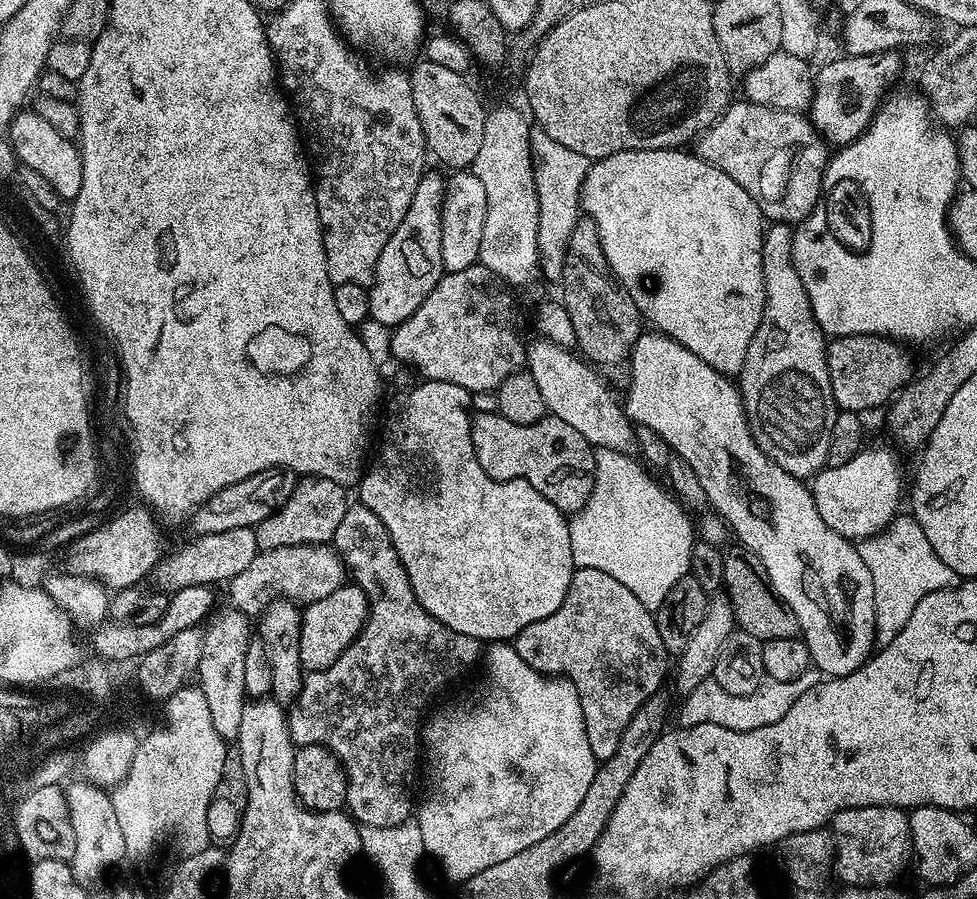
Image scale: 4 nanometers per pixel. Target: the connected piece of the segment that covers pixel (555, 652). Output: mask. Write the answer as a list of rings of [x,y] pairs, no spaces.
[[[577,568],[572,574],[570,590],[566,590],[566,598],[562,598],[562,606],[558,606],[550,618],[530,622],[526,630],[516,635],[514,647],[526,666],[534,666],[534,670],[545,674],[555,674],[574,685],[586,722],[586,738],[590,738],[590,750],[594,750],[600,762],[614,758],[622,734],[626,734],[626,728],[630,726],[630,718],[634,718],[640,707],[661,691],[664,675],[668,672],[668,676],[670,672],[670,654],[662,642],[662,634],[658,634],[653,609],[642,606],[618,578],[610,578],[610,574],[593,568]]]

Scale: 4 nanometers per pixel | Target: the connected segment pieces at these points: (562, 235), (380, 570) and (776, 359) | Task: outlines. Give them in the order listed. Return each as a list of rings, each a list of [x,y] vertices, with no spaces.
[[[536,126],[531,129],[529,146],[532,152],[533,178],[536,180],[540,221],[537,228],[537,250],[540,264],[539,275],[548,280],[559,281],[564,275],[566,250],[570,242],[570,234],[581,219],[580,191],[590,167],[587,156],[574,154],[567,146],[562,146],[550,134],[546,134]]]
[[[356,502],[346,510],[346,514],[342,514],[342,522],[338,522],[338,530],[332,535],[331,543],[337,555],[343,560],[347,575],[350,577],[351,583],[355,584],[366,594],[368,599],[368,619],[364,621],[364,629],[357,634],[354,642],[345,652],[338,658],[338,662],[334,662],[326,670],[318,670],[317,672],[309,672],[305,675],[300,693],[296,699],[292,701],[287,709],[288,733],[292,735],[293,745],[302,744],[322,744],[329,752],[335,754],[340,765],[344,767],[344,779],[348,782],[348,802],[347,811],[361,825],[370,827],[396,827],[405,823],[409,819],[408,816],[413,815],[414,800],[412,804],[412,787],[416,784],[416,767],[422,764],[422,740],[418,735],[418,725],[421,723],[420,711],[431,702],[432,696],[436,696],[455,676],[463,674],[467,668],[472,668],[476,663],[482,660],[482,644],[481,641],[470,638],[466,634],[458,634],[454,630],[450,630],[442,622],[438,622],[438,618],[434,618],[426,609],[418,602],[418,598],[414,594],[414,590],[410,586],[410,578],[406,574],[406,570],[402,566],[402,562],[398,558],[398,550],[394,550],[390,534],[386,530],[386,526],[382,526],[382,522],[378,518],[378,514],[374,514],[366,505]]]
[[[772,222],[765,227],[762,246],[766,290],[764,317],[750,342],[744,366],[738,373],[738,387],[744,399],[744,412],[748,415],[748,425],[756,439],[756,447],[763,450],[775,464],[782,466],[782,470],[801,478],[811,478],[828,464],[830,434],[838,409],[830,386],[826,337],[814,318],[806,286],[802,286],[802,278],[798,276],[792,261],[793,231],[793,225],[783,222]]]

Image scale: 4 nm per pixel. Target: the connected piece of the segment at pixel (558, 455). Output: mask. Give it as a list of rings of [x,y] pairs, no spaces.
[[[499,411],[484,412],[472,420],[474,454],[495,480],[525,480],[538,490],[558,510],[565,514],[580,512],[594,490],[596,453],[594,446],[574,426],[562,422],[557,416],[546,414],[533,424],[510,422]]]

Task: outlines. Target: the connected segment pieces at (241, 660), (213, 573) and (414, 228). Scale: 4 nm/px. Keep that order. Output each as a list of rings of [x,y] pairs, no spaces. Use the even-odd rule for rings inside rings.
[[[227,611],[216,621],[213,619],[203,629],[204,644],[201,646],[198,686],[202,694],[206,694],[206,706],[210,706],[210,722],[214,722],[214,730],[218,730],[218,734],[224,741],[232,742],[238,734],[238,726],[242,726],[242,710],[246,703],[244,687],[246,686],[246,650],[250,643],[250,635],[248,636],[250,620],[241,612]]]
[[[253,529],[222,530],[222,534],[197,535],[177,556],[165,555],[154,569],[155,587],[165,594],[175,594],[179,588],[206,584],[217,586],[229,582],[254,561],[257,554],[256,534]]]
[[[429,171],[418,182],[418,190],[414,190],[414,198],[406,210],[406,218],[398,222],[398,230],[382,246],[382,254],[376,263],[376,274],[368,288],[370,298],[369,317],[389,326],[401,324],[434,290],[434,286],[444,275],[442,262],[442,228],[440,226],[440,210],[444,206],[446,180],[438,173]]]

